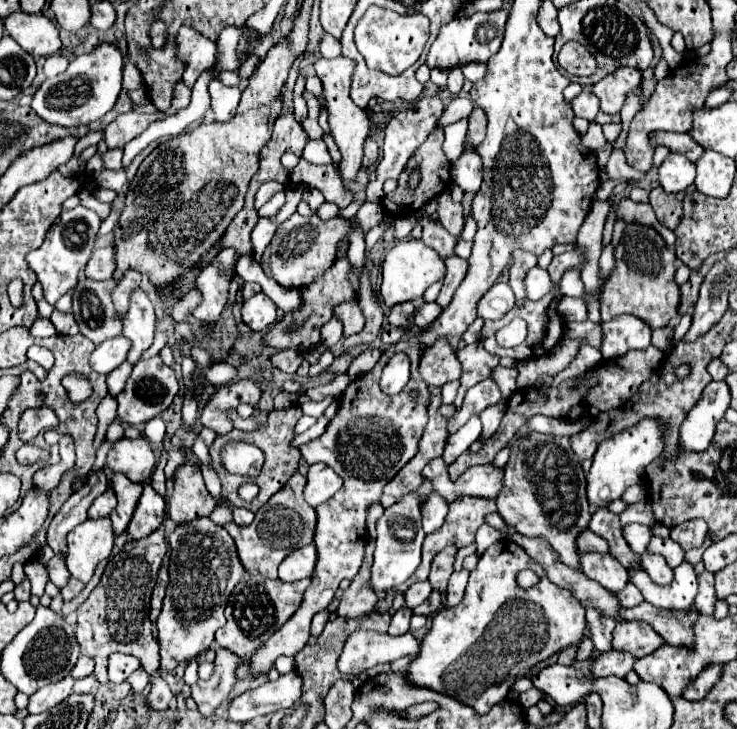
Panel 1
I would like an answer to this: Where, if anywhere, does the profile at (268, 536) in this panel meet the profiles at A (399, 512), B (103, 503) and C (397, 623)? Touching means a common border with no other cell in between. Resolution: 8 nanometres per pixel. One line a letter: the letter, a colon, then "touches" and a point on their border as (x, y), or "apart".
A: apart
B: apart
C: apart

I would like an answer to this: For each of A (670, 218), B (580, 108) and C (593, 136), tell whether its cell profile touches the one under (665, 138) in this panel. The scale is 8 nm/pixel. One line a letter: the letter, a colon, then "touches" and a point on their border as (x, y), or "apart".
A: apart
B: apart
C: apart

